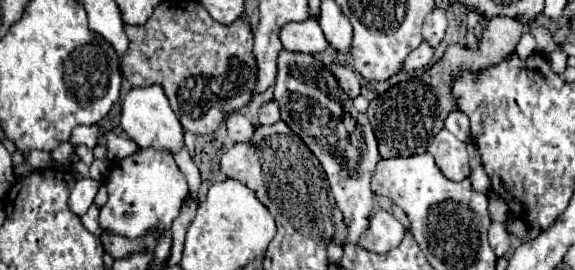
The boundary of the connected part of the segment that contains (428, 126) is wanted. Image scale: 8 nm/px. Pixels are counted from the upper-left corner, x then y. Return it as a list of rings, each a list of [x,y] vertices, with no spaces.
[[[495,16],[485,22],[483,34],[477,42],[477,48],[451,44],[447,46],[443,58],[433,64],[429,70],[425,70],[421,76],[415,76],[407,82],[399,82],[397,86],[389,88],[385,94],[371,100],[367,108],[367,118],[375,130],[375,136],[379,140],[379,154],[381,158],[395,158],[395,156],[413,156],[427,150],[431,138],[443,128],[445,118],[455,110],[455,100],[451,98],[451,86],[453,80],[463,70],[479,70],[485,66],[493,66],[495,62],[501,62],[507,54],[513,52],[519,38],[523,34],[535,34],[537,48],[545,56],[549,56],[555,50],[555,42],[551,38],[551,32],[547,26],[533,26],[533,22],[523,22],[521,18],[507,18],[507,16]]]

